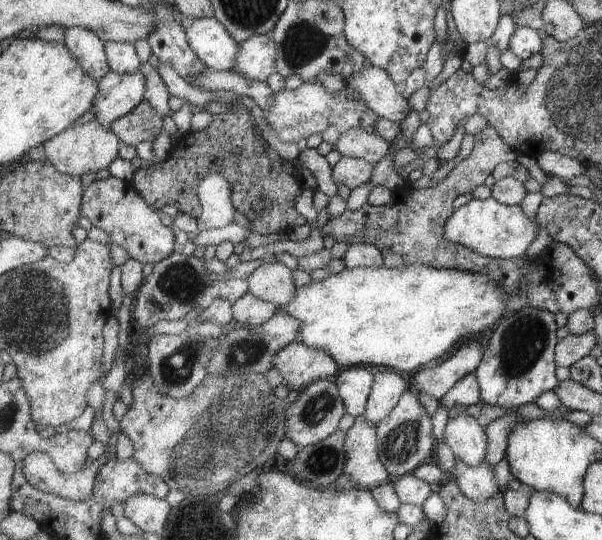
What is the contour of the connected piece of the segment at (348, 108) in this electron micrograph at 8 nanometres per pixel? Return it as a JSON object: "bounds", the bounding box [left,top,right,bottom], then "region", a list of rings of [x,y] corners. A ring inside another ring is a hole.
{"bounds":[264,81,378,142],"region":[[[317,81],[305,82],[296,90],[274,92],[270,108],[264,111],[267,124],[275,130],[277,137],[283,142],[307,140],[310,135],[322,133],[330,125],[336,126],[341,133],[348,132],[354,127],[374,132],[378,115],[362,100],[352,100],[347,93],[347,87],[339,93],[331,93]]]}

